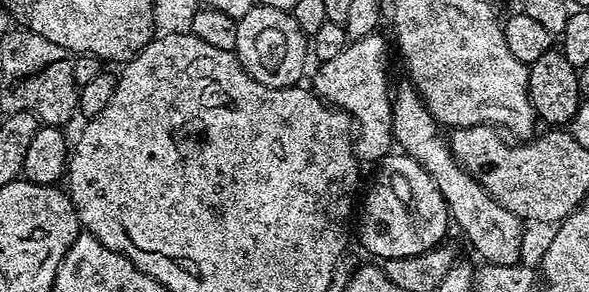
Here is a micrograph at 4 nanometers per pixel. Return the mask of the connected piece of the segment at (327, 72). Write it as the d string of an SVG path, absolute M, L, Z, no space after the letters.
M374 34L368 36L367 38L359 38L358 40L352 41L345 47L343 54L339 54L339 58L331 58L330 60L324 61L320 65L321 68L313 76L313 84L311 83L312 91L316 92L318 96L327 104L332 104L333 107L337 108L341 112L346 112L349 115L350 120L353 121L355 125L355 151L357 153L357 159L362 165L370 164L370 166L376 165L389 153L392 153L395 148L395 141L393 139L393 92L391 87L389 88L389 48L391 52L391 44L381 37L381 34Z

